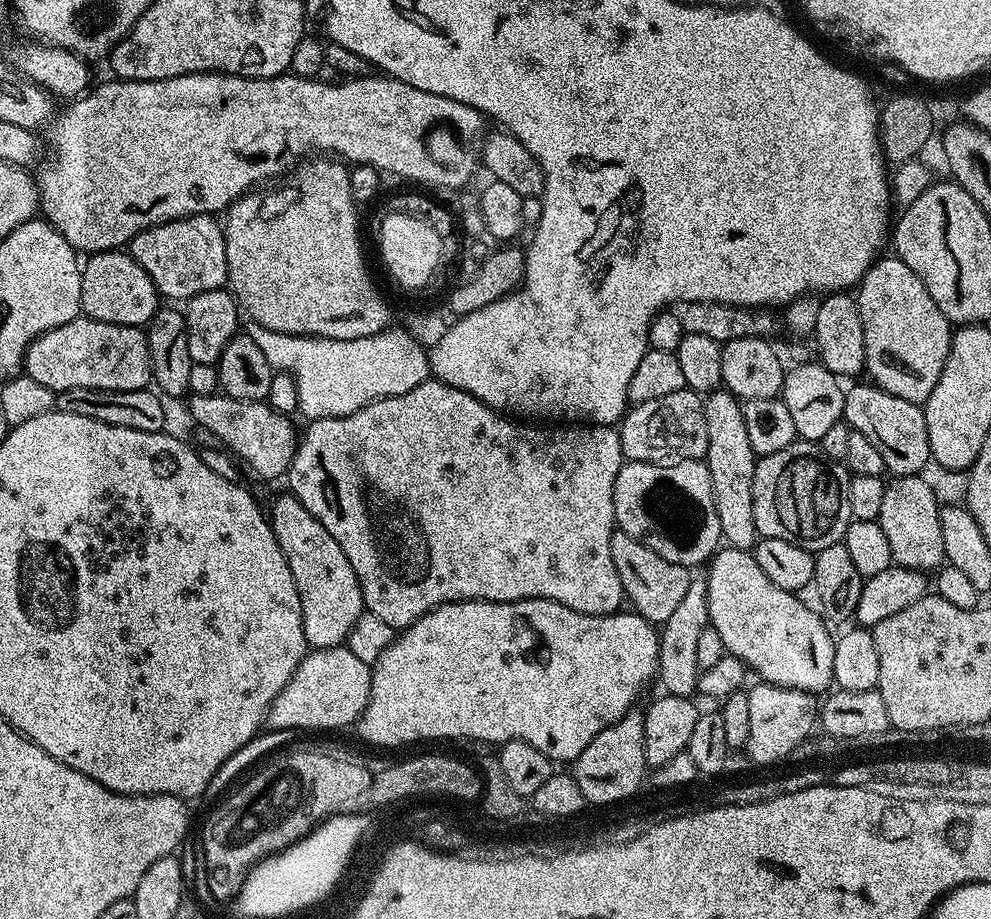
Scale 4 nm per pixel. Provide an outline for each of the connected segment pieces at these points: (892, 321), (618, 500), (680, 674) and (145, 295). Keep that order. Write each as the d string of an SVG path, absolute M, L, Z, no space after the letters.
M895 254L881 255L872 263L870 270L861 278L855 297L866 338L864 366L867 375L873 376L869 377L876 387L898 398L906 398L906 402L923 405L930 398L934 386L938 386L938 378L942 378L942 366L946 366L952 345L953 325L948 323L946 314L938 310L938 302L930 298L930 290L922 286L922 278L918 278L918 274L914 274L914 270L910 270L910 266Z
M676 460L658 464L627 461L618 470L618 478L614 482L614 514L619 531L650 546L650 550L654 550L654 554L662 554L666 562L674 562L689 570L695 569L695 564L707 565L722 544L712 479L704 460Z
M694 578L690 582L690 590L686 590L686 598L682 598L681 604L674 609L674 614L666 618L666 622L659 629L660 653L658 654L658 684L661 684L663 691L670 696L691 697L697 691L700 683L702 669L698 666L698 638L702 630L706 630L708 623L708 581L704 578Z
M113 250L89 255L83 261L80 277L82 278L80 310L91 320L144 326L156 313L158 293L154 282L150 282L150 274L146 274L146 270L142 270L142 266L138 266L138 262L127 251Z

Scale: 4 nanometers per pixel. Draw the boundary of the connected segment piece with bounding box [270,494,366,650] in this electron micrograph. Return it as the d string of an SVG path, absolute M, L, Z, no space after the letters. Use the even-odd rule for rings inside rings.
M283 494L272 504L270 508L270 523L274 538L278 538L278 546L282 546L282 554L290 566L290 574L294 574L294 586L298 586L298 594L302 602L302 626L306 634L306 642L309 649L317 648L339 648L347 641L354 622L366 611L362 590L358 578L354 574L354 566L350 566L350 558L342 554L342 546L330 538L330 530L302 506L297 496Z

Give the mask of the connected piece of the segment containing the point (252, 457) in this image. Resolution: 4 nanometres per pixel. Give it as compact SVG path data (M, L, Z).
M223 394L192 396L188 412L196 419L196 428L210 430L219 438L221 445L241 465L253 468L264 480L276 480L285 475L296 453L298 428L291 424L283 412L274 410L267 402L239 400Z

